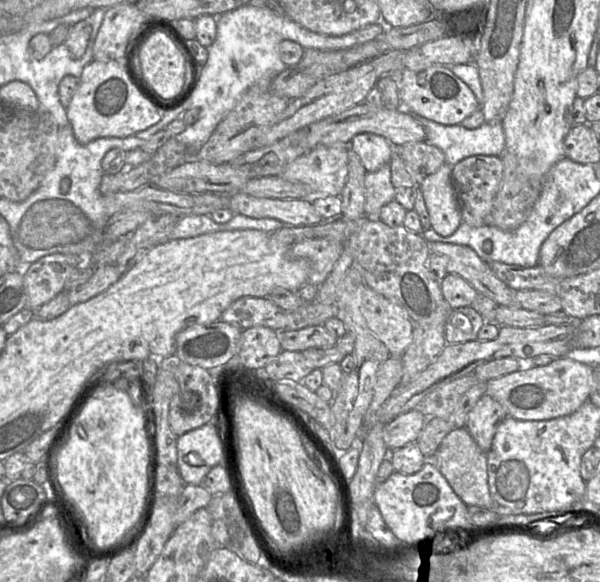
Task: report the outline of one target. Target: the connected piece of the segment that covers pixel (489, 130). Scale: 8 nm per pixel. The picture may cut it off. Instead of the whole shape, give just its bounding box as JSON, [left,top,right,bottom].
[415,116,505,166]

